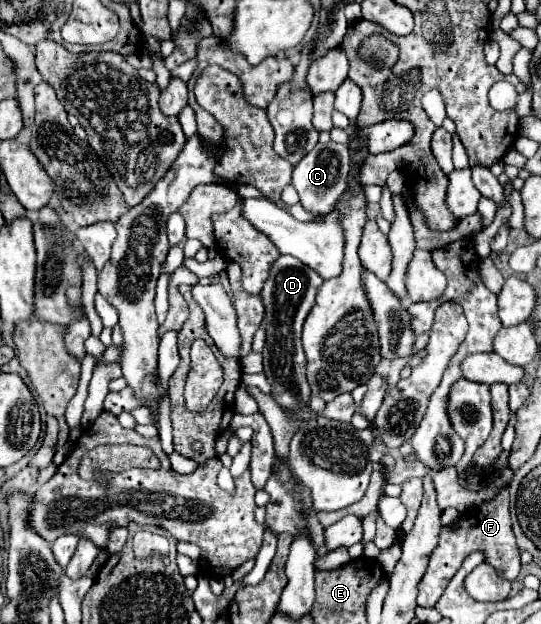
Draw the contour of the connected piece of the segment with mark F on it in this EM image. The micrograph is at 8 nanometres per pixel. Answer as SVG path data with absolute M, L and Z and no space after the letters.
M507 487L495 499L477 505L477 511L465 513L457 523L447 525L447 527L441 529L439 543L433 549L433 553L429 557L427 571L425 571L425 575L423 575L423 579L419 581L419 587L417 587L419 589L419 601L417 603L423 605L423 607L433 607L439 601L441 593L445 591L447 581L451 581L451 577L459 571L463 559L471 551L477 551L477 549L483 549L485 563L495 567L499 577L503 577L507 581L517 579L517 575L519 575L519 547L517 547L515 535L513 535L510 517L510 495Z

